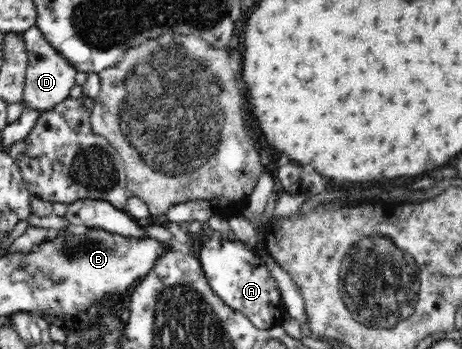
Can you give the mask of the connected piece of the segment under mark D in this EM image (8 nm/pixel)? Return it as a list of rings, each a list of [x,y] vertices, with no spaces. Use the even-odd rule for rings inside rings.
[[[36,26],[26,29],[23,33],[28,54],[28,67],[26,68],[25,86],[23,89],[22,111],[25,109],[36,110],[40,113],[51,110],[55,105],[62,103],[69,97],[69,91],[75,86],[76,68],[66,61],[62,54],[56,52],[40,34]]]

